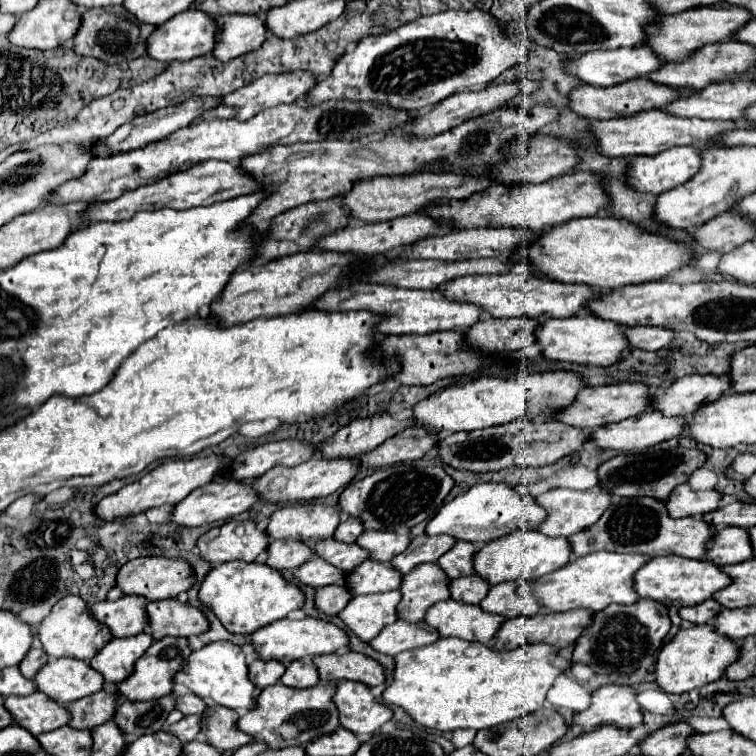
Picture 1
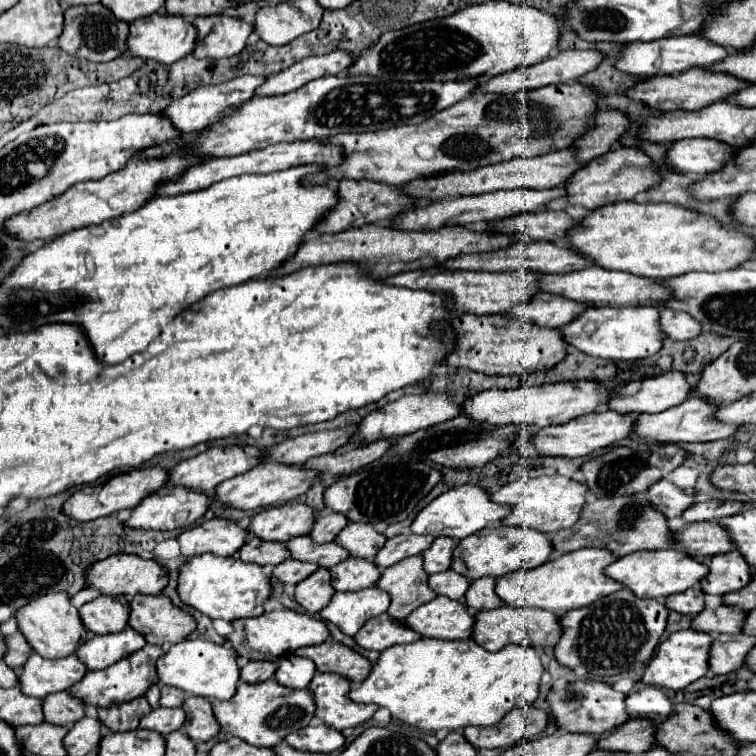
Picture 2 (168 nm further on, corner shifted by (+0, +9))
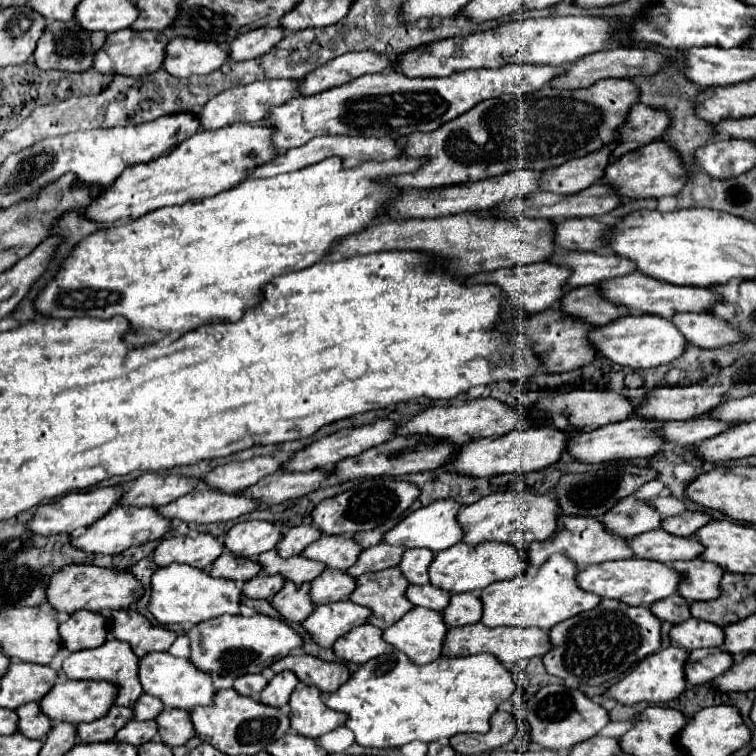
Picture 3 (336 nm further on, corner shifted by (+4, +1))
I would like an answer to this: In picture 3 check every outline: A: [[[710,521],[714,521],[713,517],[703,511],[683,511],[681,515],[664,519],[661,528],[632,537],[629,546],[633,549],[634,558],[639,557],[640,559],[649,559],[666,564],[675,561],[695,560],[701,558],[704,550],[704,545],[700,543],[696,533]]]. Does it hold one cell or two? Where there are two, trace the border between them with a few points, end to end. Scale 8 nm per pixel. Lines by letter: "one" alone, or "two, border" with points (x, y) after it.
A: two, border (660, 528), (680, 536), (695, 536)

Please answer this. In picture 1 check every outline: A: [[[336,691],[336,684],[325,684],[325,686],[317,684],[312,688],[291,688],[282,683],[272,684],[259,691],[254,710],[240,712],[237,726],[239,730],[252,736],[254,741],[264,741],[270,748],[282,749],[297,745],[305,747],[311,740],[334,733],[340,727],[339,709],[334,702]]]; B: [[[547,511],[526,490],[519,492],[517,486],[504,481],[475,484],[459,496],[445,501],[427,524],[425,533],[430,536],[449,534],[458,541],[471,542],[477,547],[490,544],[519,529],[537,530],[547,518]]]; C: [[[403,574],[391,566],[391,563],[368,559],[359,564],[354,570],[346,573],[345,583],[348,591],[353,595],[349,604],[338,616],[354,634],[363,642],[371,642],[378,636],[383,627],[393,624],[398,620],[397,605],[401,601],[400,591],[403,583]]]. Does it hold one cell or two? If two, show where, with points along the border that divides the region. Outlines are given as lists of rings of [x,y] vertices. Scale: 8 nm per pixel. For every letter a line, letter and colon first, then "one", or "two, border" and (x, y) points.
A: one
B: one
C: two, border (399, 589), (376, 593), (353, 596)

